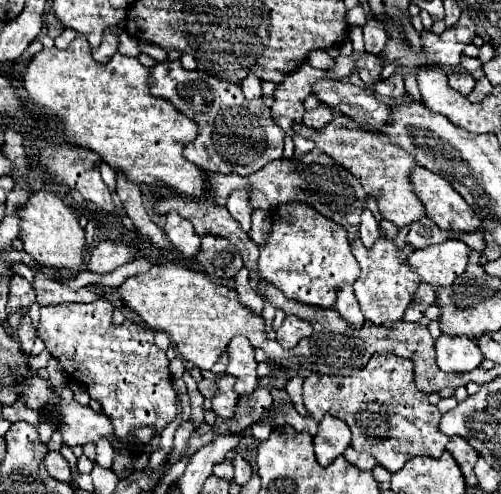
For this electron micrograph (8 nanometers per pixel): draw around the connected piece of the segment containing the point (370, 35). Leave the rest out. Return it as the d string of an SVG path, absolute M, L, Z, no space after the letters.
M367 20L363 26L363 40L367 54L379 54L387 42L387 34L383 28L379 28L379 24L375 24L375 20Z

